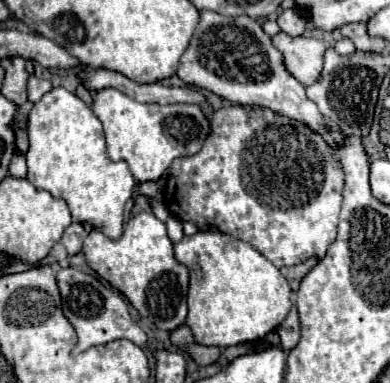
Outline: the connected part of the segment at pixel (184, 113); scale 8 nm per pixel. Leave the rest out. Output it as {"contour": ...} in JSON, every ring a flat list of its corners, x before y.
{"contour":[[111,87,95,93,91,109,103,123,103,133,107,139,107,155,113,161,119,159,127,161,133,177,139,183,159,179,175,157,195,155,203,147,203,141,211,131,205,111,199,105,139,103]]}

